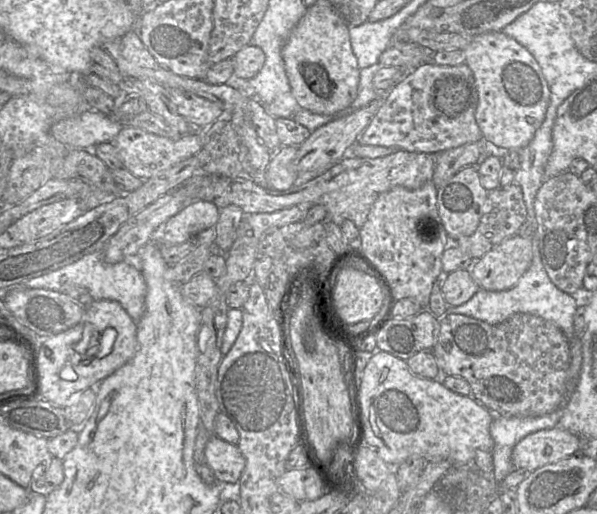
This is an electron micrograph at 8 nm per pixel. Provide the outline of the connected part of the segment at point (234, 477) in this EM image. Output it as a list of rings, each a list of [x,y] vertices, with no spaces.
[[[211,435],[204,455],[205,463],[213,470],[218,482],[239,482],[246,459],[237,445]]]

